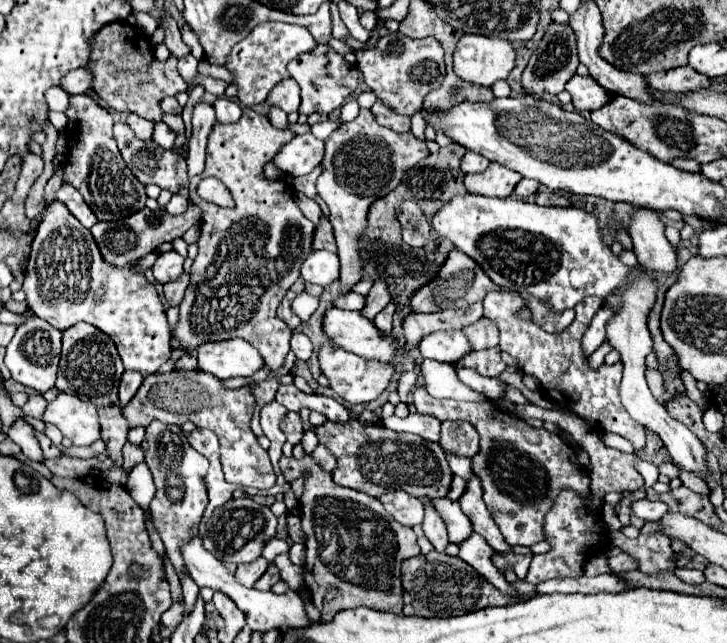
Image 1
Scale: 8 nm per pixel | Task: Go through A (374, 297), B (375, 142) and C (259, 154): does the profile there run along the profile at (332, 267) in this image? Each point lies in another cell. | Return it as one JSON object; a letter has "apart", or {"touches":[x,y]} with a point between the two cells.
{"A":"apart","B":{"touches":[338,264]},"C":{"touches":[303,262]}}

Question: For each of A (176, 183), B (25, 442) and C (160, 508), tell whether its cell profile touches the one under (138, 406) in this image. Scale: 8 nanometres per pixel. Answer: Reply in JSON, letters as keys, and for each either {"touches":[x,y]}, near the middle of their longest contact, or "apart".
{"A":"apart","B":"apart","C":{"touches":[164,423]}}

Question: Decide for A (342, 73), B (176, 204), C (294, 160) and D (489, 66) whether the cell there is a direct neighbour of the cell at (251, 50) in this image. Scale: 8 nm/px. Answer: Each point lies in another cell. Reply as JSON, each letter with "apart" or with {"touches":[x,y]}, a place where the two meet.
{"A":{"touches":[295,58]},"B":"apart","C":"apart","D":"apart"}

